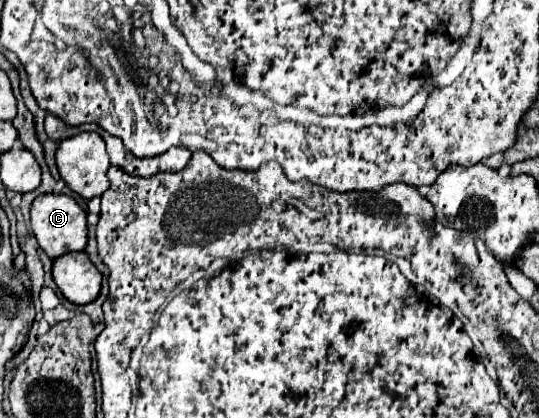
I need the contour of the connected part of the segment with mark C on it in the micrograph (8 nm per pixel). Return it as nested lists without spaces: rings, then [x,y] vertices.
[[[42,193],[34,199],[30,207],[30,221],[32,221],[32,233],[38,239],[40,249],[50,257],[56,259],[68,251],[82,251],[86,247],[86,211],[68,195],[54,195],[54,193]]]

